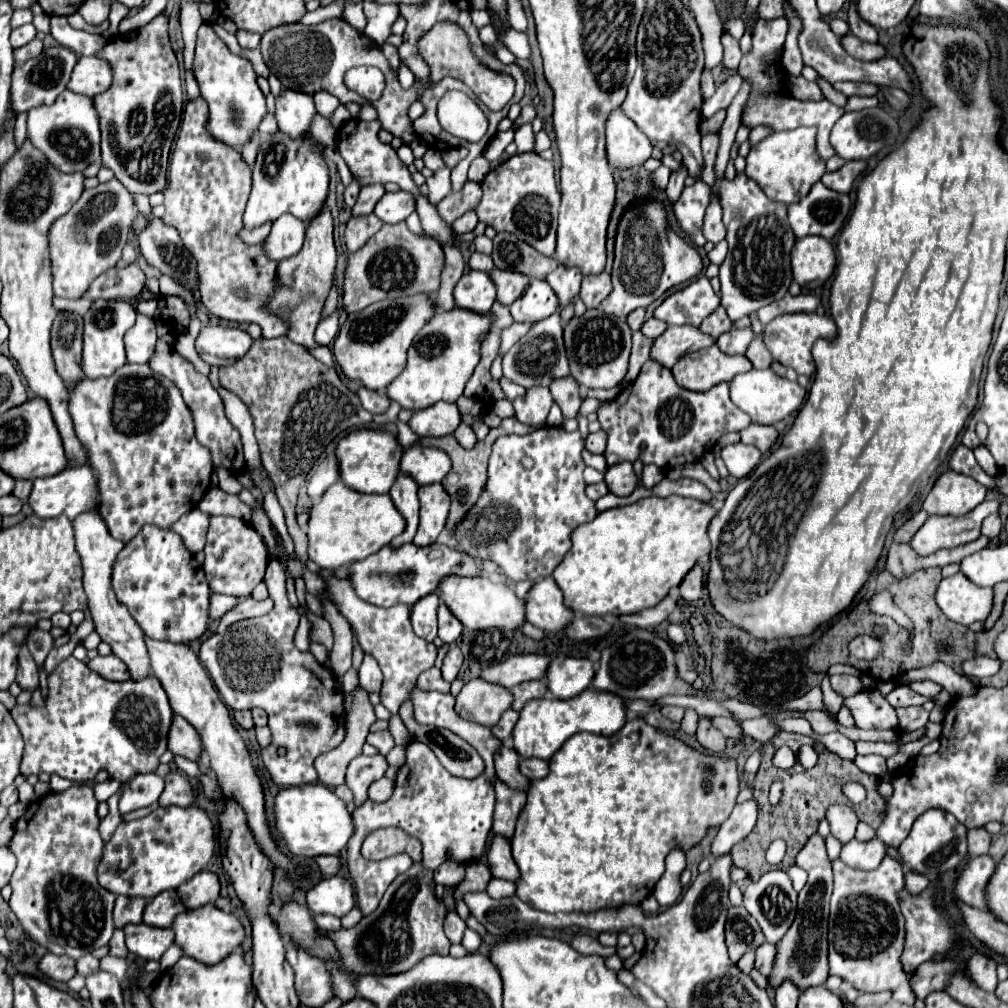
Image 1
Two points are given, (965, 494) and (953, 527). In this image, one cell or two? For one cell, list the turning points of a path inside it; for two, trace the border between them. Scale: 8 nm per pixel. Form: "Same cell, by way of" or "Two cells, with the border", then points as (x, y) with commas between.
Two cells, with the border (929, 515), (952, 515), (955, 517), (965, 516), (968, 512), (974, 510), (974, 508), (976, 508), (978, 504), (981, 504), (988, 497)

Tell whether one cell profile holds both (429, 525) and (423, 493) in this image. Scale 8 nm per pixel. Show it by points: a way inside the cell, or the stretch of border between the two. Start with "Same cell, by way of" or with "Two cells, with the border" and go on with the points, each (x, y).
Same cell, by way of (432, 509)

